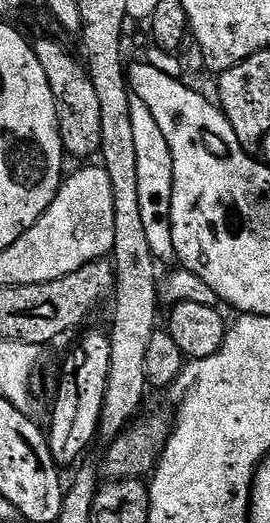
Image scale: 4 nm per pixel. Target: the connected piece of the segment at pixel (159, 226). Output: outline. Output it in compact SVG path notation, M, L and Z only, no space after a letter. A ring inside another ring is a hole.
M131 98L130 112L136 140L136 174L138 174L142 224L155 260L159 264L170 265L170 262L173 264L178 257L176 245L172 241L172 185L174 184L172 149L168 149L168 141L164 138L160 125L156 125L156 117L152 117L152 112L148 110L148 105L144 105L144 101Z

